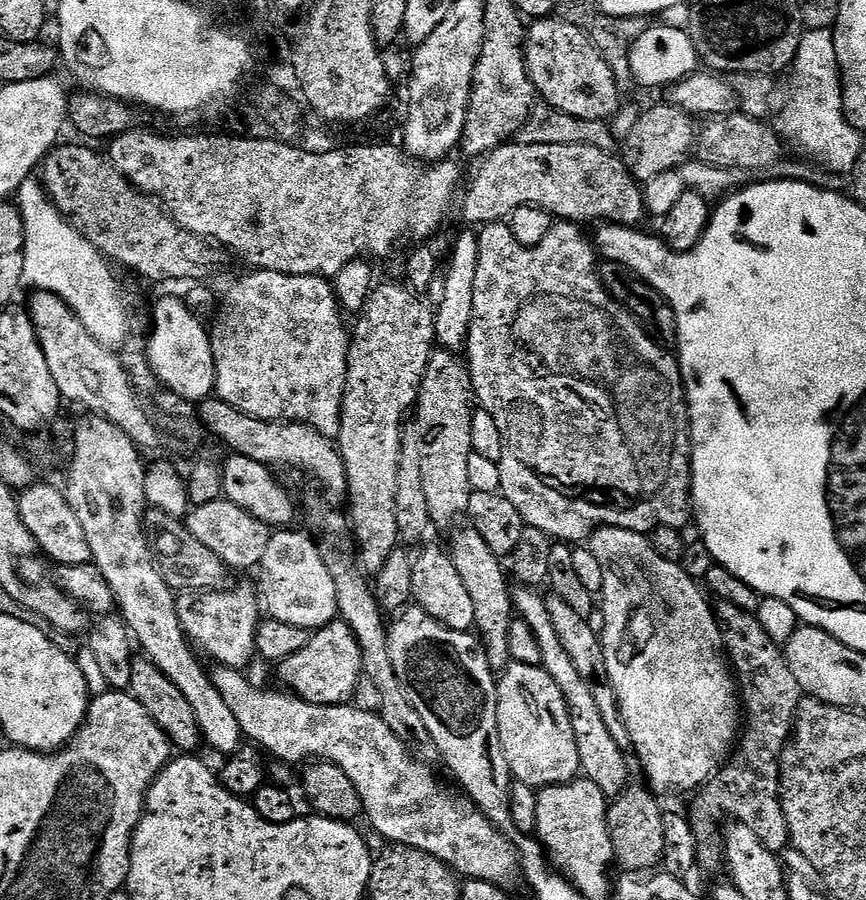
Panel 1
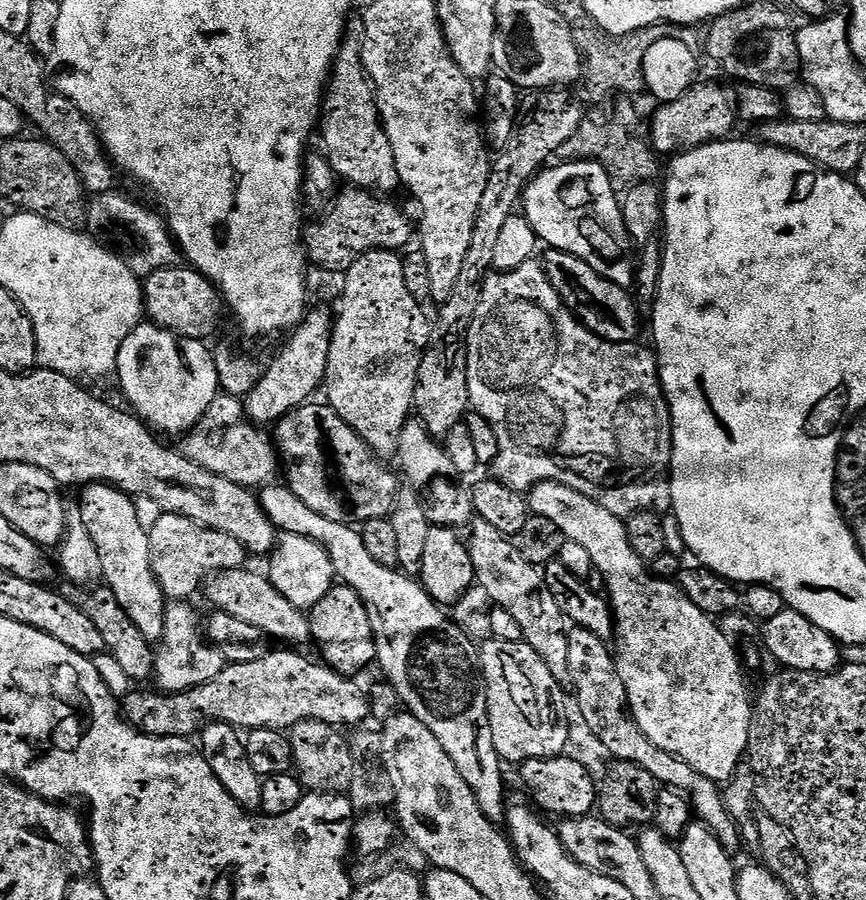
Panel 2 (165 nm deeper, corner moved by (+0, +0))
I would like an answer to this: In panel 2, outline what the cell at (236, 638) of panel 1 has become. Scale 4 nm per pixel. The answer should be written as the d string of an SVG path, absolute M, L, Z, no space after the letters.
M168 600L165 603L164 639L159 641L154 652L156 655L154 684L161 692L185 692L194 686L202 686L218 678L218 674L222 674L224 669L226 661L221 652L202 643L202 620L196 617L196 612L190 605L188 600Z

